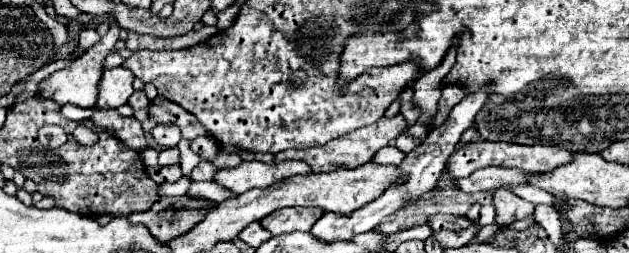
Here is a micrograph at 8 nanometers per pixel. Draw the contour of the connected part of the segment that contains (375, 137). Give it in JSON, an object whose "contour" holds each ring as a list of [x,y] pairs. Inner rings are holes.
{"contour":[[[398,113],[396,117],[388,119],[388,117],[382,117],[380,121],[376,121],[374,125],[368,125],[368,127],[360,127],[348,135],[342,135],[338,139],[332,139],[332,143],[326,143],[326,145],[320,145],[320,147],[314,147],[314,149],[308,149],[308,151],[296,151],[296,149],[288,149],[288,151],[280,151],[274,155],[274,161],[284,161],[284,159],[300,159],[300,161],[306,161],[310,165],[310,171],[312,173],[324,173],[324,171],[332,171],[334,167],[338,165],[346,165],[346,167],[360,167],[364,163],[368,163],[374,153],[390,143],[394,143],[394,139],[402,133],[402,129],[406,127],[406,121],[404,117]]]}

